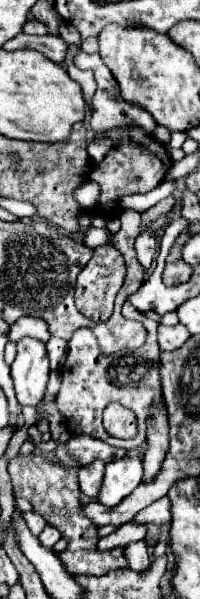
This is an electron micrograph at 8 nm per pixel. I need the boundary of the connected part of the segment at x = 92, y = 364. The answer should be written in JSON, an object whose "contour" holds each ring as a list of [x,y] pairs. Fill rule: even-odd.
{"contour":[[[125,301],[125,305],[121,311],[125,319],[137,319],[143,321],[145,329],[147,329],[147,341],[143,347],[139,349],[123,349],[119,353],[111,353],[111,355],[103,355],[99,351],[99,345],[95,341],[95,335],[91,333],[89,327],[79,327],[73,337],[69,339],[69,349],[67,349],[67,359],[65,365],[61,369],[61,389],[57,393],[57,409],[63,415],[67,429],[75,435],[91,435],[97,439],[107,441],[113,447],[123,447],[123,449],[137,449],[145,443],[147,439],[147,419],[151,417],[151,409],[155,405],[163,403],[163,387],[161,387],[161,349],[159,349],[159,341],[157,341],[157,327],[159,323],[145,317],[143,313],[139,313],[129,301]],[[109,403],[121,403],[129,409],[133,409],[137,413],[137,421],[139,421],[139,433],[135,439],[131,441],[123,441],[117,437],[111,437],[105,433],[103,429],[103,409]]]}

